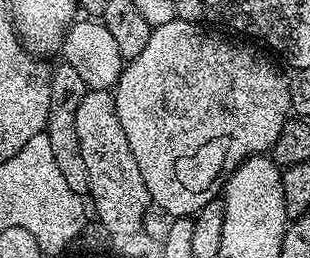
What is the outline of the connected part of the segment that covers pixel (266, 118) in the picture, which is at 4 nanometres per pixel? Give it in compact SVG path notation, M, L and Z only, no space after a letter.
M176 19L165 23L161 27L152 29L149 35L149 43L141 55L130 58L124 64L123 73L119 77L119 84L114 90L115 102L117 103L117 119L121 119L121 127L125 130L125 139L129 139L129 148L133 151L133 159L137 159L137 168L141 170L141 179L145 179L145 187L151 196L151 205L159 208L161 212L168 213L168 218L190 217L200 213L206 205L212 204L220 196L221 182L247 157L254 158L256 155L266 154L277 143L277 135L281 135L281 127L289 119L291 108L291 87L288 78L283 78L284 70L278 64L266 61L258 57L251 49L243 45L234 45L226 36L214 37L214 32L208 31L204 26L195 24L194 21Z

